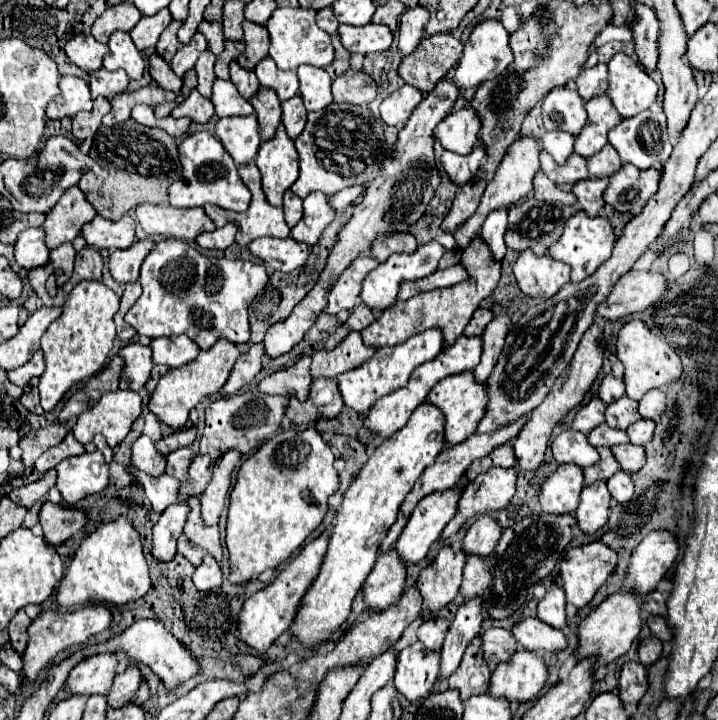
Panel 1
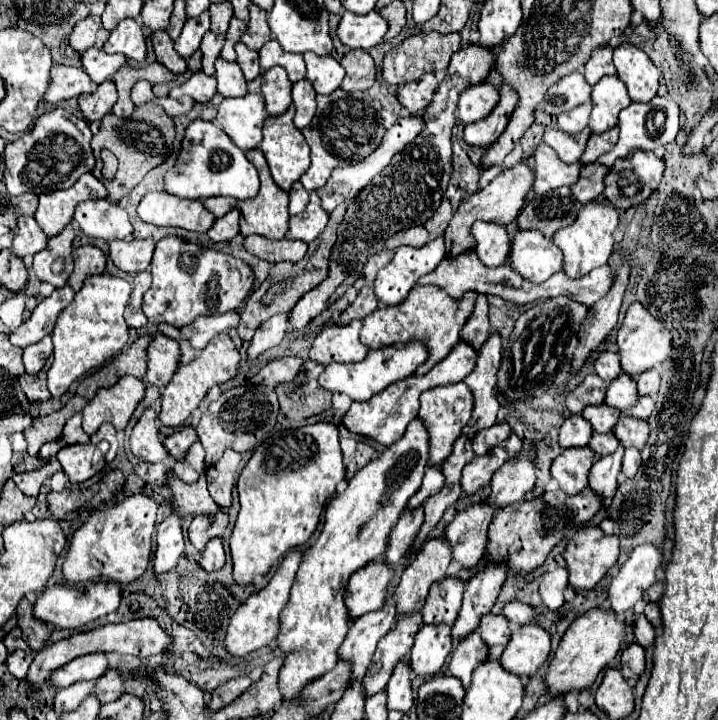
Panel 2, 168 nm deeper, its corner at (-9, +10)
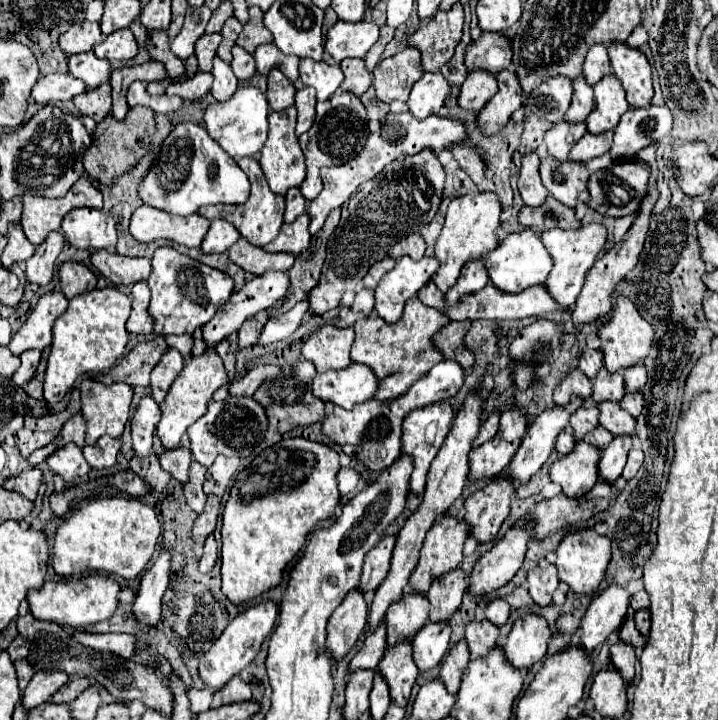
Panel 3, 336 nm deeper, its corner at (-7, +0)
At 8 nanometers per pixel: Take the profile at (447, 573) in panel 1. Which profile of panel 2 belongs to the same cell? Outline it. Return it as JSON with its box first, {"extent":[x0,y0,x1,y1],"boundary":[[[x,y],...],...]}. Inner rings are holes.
{"extent":[445,502,495,568],"boundary":[[[477,502],[457,512],[445,536],[453,546],[453,558],[463,568],[473,568],[485,554],[487,528],[495,516],[495,504]]]}

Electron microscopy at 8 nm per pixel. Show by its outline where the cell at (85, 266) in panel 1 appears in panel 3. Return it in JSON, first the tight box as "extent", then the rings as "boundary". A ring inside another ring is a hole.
{"extent":[59,262,97,300],"boundary":[[[65,262],[59,268],[59,278],[61,278],[61,288],[63,294],[71,300],[77,294],[89,292],[97,286],[97,276],[83,264],[79,262]]]}

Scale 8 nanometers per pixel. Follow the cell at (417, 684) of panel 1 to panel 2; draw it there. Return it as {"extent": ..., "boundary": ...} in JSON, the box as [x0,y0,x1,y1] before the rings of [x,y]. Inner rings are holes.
{"extent":[411,624,451,678],"boundary":[[[423,624],[415,636],[411,648],[411,668],[415,674],[429,678],[441,670],[451,654],[451,626],[447,624]]]}

